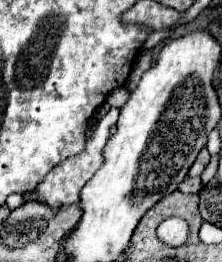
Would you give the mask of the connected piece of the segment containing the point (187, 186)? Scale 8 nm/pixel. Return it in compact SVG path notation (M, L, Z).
M187 177L181 185L179 185L179 191L183 191L183 193L199 193L203 189L203 185L201 185L201 179L199 177Z

